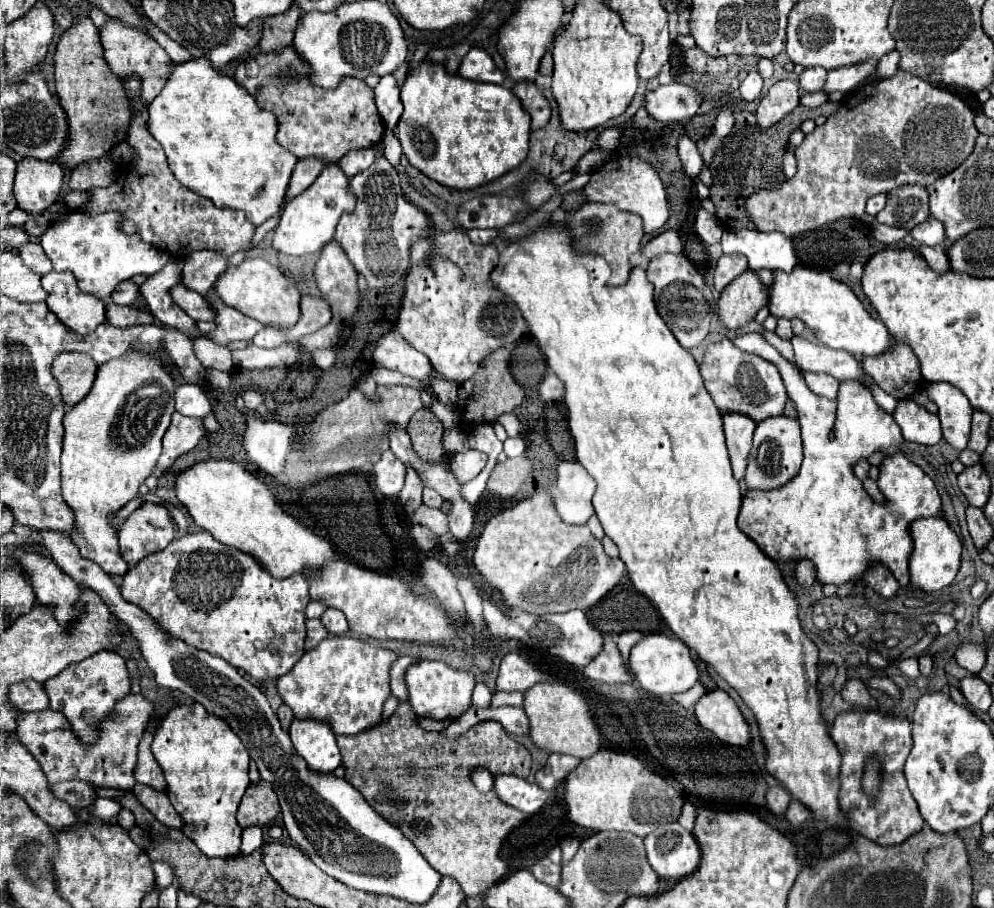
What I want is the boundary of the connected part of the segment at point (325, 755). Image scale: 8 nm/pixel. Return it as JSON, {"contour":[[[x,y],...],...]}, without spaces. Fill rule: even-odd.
{"contour":[[[294,719],[288,733],[296,753],[306,761],[310,771],[326,775],[340,765],[336,735],[330,731],[330,727],[326,727],[326,723]]]}

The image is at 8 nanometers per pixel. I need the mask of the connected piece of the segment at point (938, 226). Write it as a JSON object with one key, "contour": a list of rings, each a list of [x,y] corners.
{"contour":[[[928,217],[924,223],[920,223],[918,227],[914,227],[910,231],[910,235],[920,243],[920,245],[940,245],[946,241],[946,233],[942,223],[938,223],[938,219]]]}

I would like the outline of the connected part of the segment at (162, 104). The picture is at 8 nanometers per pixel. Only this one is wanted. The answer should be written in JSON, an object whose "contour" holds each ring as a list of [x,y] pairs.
{"contour":[[[204,57],[174,65],[166,87],[150,105],[148,119],[148,131],[164,147],[168,165],[176,179],[198,195],[212,199],[216,207],[244,211],[248,221],[256,227],[284,207],[290,175],[298,161],[296,155],[278,145],[276,129],[276,117],[270,111],[264,111],[232,77],[218,73]]]}

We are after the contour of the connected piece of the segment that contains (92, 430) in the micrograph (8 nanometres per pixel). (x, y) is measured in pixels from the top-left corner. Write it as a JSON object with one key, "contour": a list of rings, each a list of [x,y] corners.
{"contour":[[[130,351],[128,355],[120,357],[120,359],[112,359],[104,365],[98,367],[98,373],[96,373],[96,381],[90,389],[90,393],[80,401],[76,403],[66,415],[64,415],[64,429],[66,429],[66,435],[64,435],[64,451],[62,451],[62,497],[64,501],[68,503],[68,507],[74,511],[74,531],[70,533],[70,539],[74,541],[74,545],[80,549],[80,555],[98,563],[108,575],[126,575],[128,571],[128,565],[126,561],[122,559],[120,555],[120,549],[118,549],[118,535],[116,535],[116,529],[112,525],[112,517],[130,501],[138,495],[138,489],[140,485],[144,485],[144,481],[154,473],[154,467],[156,467],[156,461],[160,457],[160,451],[162,451],[162,435],[166,433],[168,425],[170,425],[170,417],[174,413],[174,379],[168,375],[168,371],[162,367],[162,363],[158,359],[152,359],[152,355],[146,355],[146,353],[138,353],[138,351]]]}

